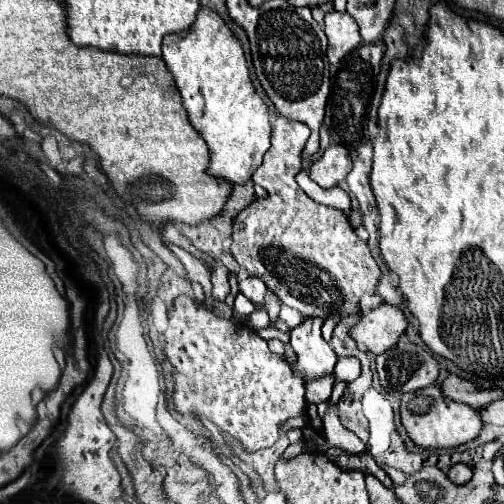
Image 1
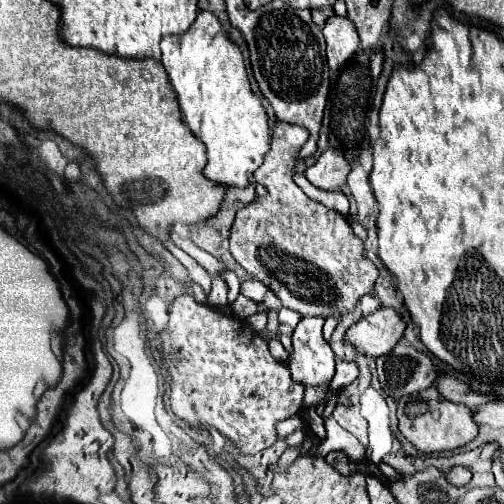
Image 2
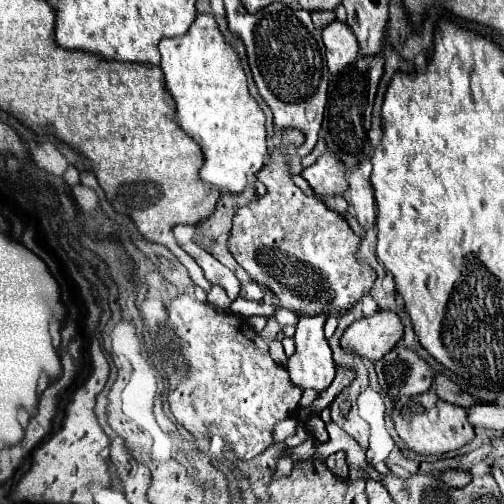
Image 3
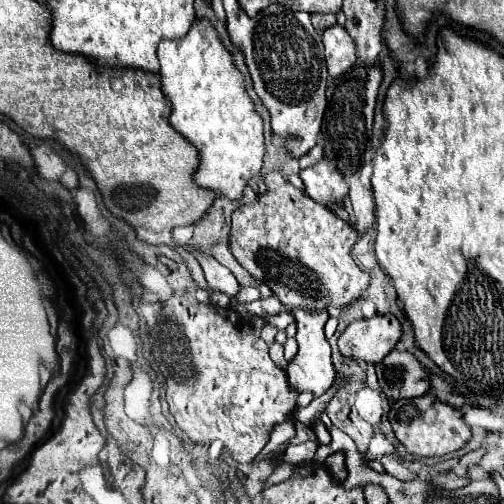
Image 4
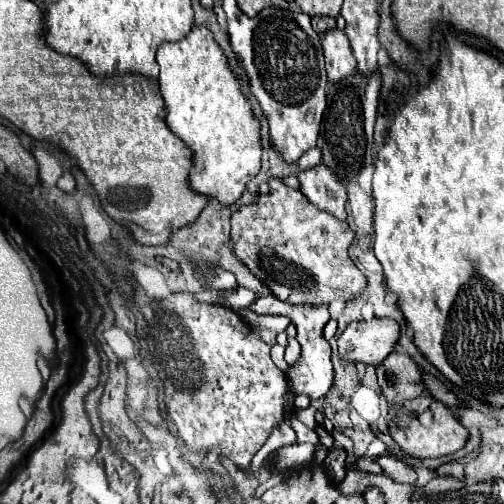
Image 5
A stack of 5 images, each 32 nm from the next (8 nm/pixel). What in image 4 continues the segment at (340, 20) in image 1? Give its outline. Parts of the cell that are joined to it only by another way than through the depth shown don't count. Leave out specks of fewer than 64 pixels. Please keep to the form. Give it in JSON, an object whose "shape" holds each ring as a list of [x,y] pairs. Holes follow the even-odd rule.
{"shape":[[[334,24],[334,26],[326,28],[322,42],[326,48],[326,64],[328,64],[330,76],[338,78],[338,76],[346,74],[358,62],[356,48],[352,44],[352,36],[348,36],[344,26]]]}

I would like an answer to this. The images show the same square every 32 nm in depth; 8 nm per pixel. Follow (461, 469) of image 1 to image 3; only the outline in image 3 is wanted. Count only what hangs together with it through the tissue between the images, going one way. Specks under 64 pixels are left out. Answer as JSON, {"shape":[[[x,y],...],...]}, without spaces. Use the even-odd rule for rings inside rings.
{"shape":[[[446,470],[442,474],[442,478],[452,488],[464,488],[464,484],[468,484],[472,476],[470,476],[470,472],[464,472],[464,470]]]}

